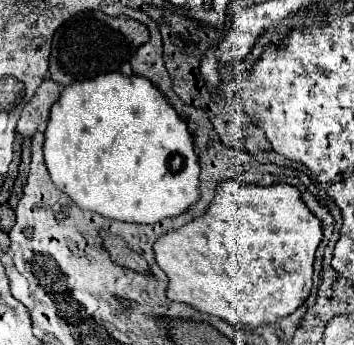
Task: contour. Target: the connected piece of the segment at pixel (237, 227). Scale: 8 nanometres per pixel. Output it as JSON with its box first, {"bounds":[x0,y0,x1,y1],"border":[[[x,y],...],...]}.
{"bounds":[153,180,321,328],"border":[[[227,180],[217,186],[217,194],[207,208],[207,214],[161,236],[153,250],[157,264],[169,278],[169,300],[185,302],[191,308],[227,320],[233,326],[257,328],[293,314],[307,300],[313,288],[313,260],[321,238],[321,220],[305,206],[301,192],[295,186],[273,184],[265,188]]]}

